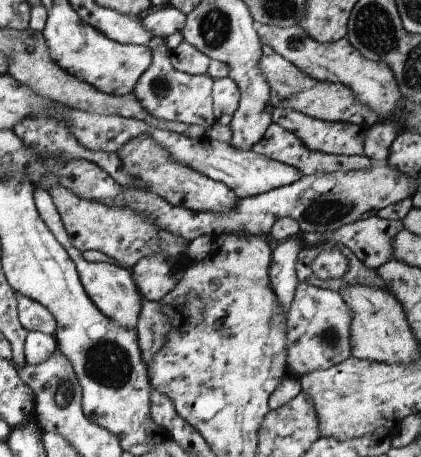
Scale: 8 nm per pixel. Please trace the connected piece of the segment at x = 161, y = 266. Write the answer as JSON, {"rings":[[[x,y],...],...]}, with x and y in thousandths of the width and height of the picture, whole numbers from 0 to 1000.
{"rings":[[[349,556],[306,595],[333,646],[349,659],[375,661],[430,611],[437,580],[397,556]]]}

